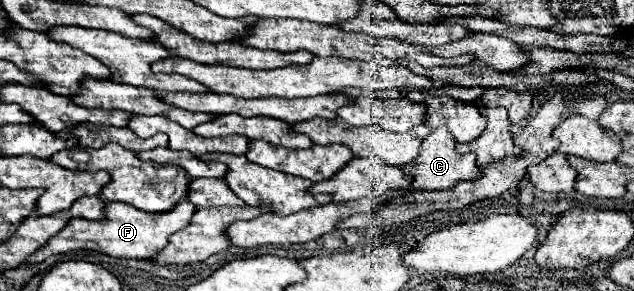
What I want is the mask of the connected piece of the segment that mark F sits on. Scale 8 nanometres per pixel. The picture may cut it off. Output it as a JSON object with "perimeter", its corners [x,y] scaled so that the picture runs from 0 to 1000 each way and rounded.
{"perimeter":[[[290,684],[278,698],[268,725],[259,732],[233,732],[221,725],[202,698],[167,698],[167,753],[164,759],[136,759],[136,753],[114,753],[107,780],[101,780],[91,808],[85,808],[73,849],[57,863],[47,904],[63,904],[79,876],[120,863],[120,856],[145,856],[158,863],[177,883],[196,883],[196,890],[240,890],[246,883],[262,842],[271,801],[297,780],[309,711]]]}

